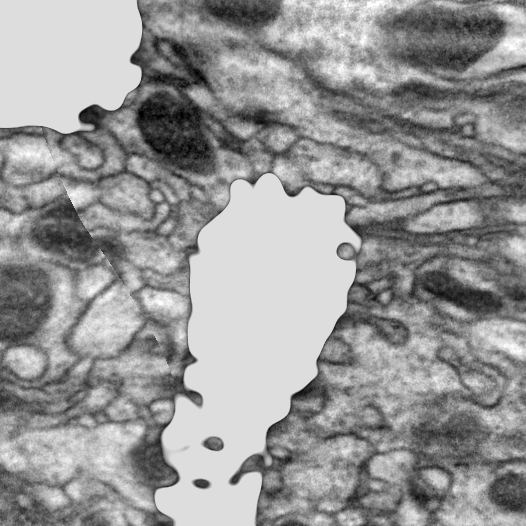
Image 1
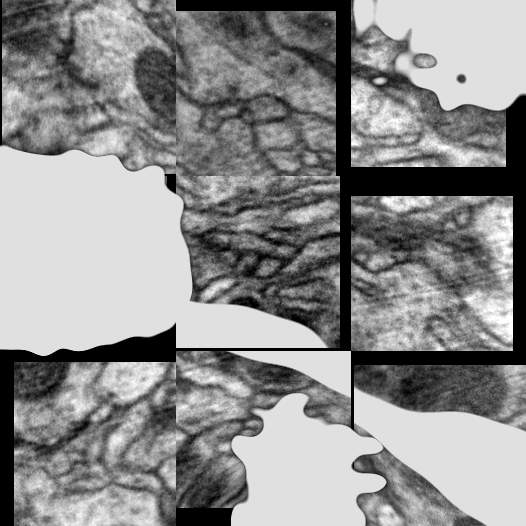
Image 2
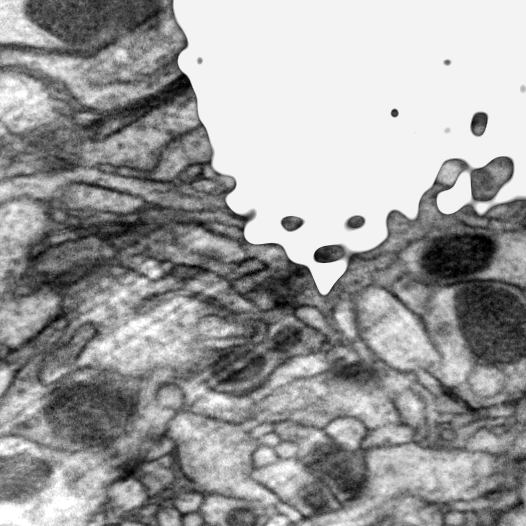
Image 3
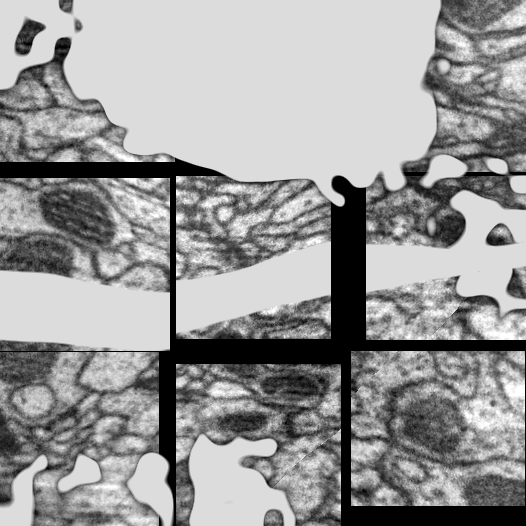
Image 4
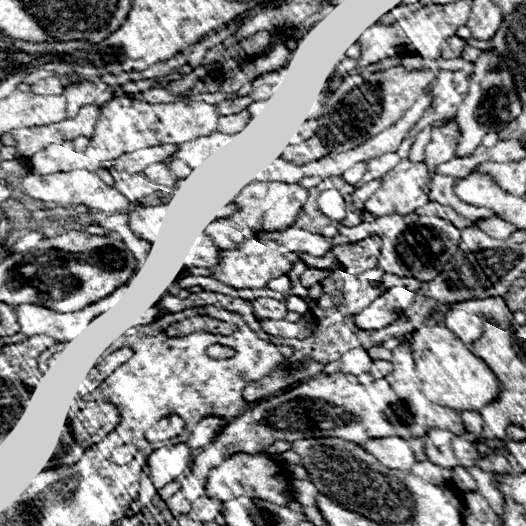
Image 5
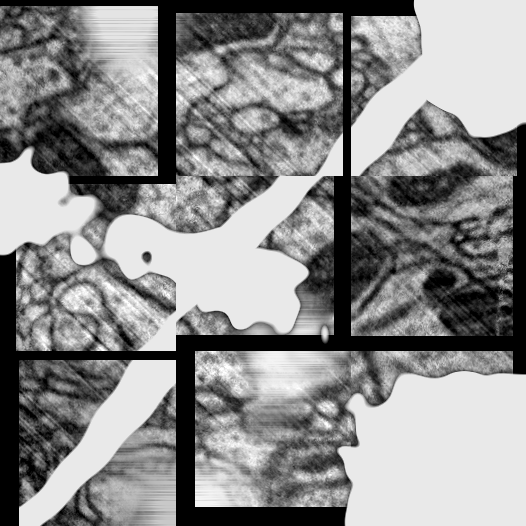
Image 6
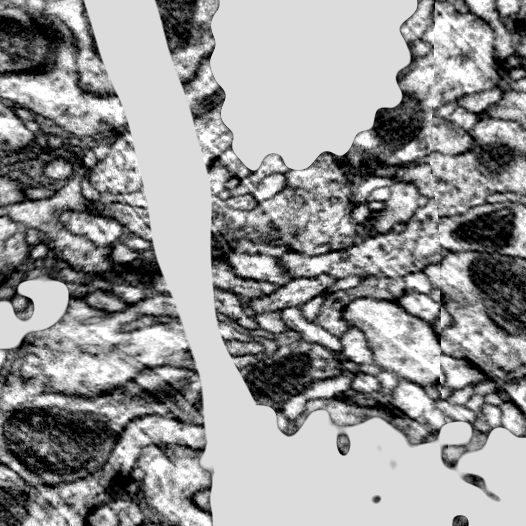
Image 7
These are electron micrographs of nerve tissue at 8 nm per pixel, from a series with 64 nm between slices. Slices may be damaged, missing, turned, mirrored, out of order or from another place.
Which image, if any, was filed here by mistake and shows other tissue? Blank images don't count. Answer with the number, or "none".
6

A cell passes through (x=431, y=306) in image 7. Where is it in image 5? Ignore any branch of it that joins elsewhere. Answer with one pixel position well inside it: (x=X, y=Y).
(x=468, y=324)

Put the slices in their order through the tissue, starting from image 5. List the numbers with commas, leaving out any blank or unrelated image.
5, 1, 4, 3, 2, 7

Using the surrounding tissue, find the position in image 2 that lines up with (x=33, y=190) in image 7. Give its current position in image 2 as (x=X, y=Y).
(x=472, y=137)

